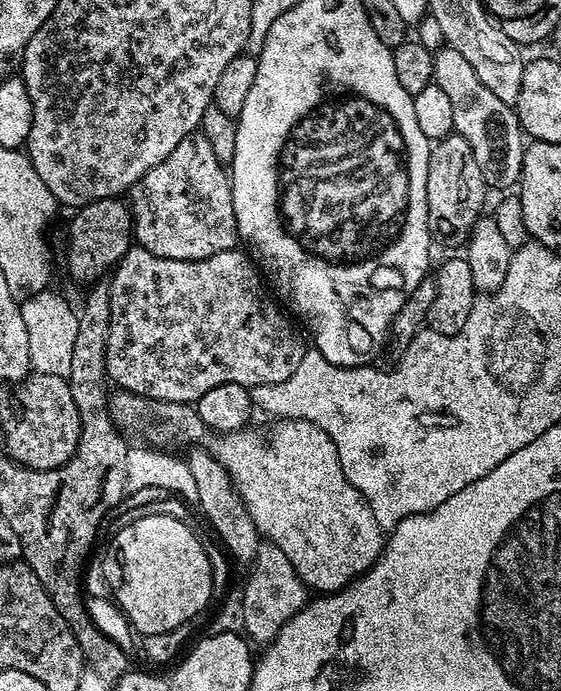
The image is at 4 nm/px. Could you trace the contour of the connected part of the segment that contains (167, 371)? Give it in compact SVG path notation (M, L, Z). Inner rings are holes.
M139 246L129 247L108 284L110 322L104 370L117 389L153 402L192 406L214 386L241 384L251 390L259 384L286 382L298 370L306 351L304 340L280 313L281 305L264 293L256 268L248 261L249 253L240 251L219 252L208 260L175 260L158 258Z

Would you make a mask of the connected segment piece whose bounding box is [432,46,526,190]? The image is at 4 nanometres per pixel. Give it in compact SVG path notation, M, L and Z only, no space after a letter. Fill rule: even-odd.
M445 46L440 49L439 52L435 53L434 55L434 74L432 75L432 79L438 86L442 86L442 91L447 94L450 98L450 103L452 105L452 108L454 109L454 132L455 135L461 136L462 138L466 138L466 142L470 142L470 150L474 150L474 158L478 161L478 170L482 170L482 178L484 179L485 185L489 189L492 188L506 188L502 190L508 190L511 188L508 188L517 183L520 179L520 171L522 170L522 158L524 157L524 146L526 143L526 136L525 133L522 131L520 126L520 119L516 116L516 110L515 107L508 101L503 101L498 98L497 95L493 93L489 89L489 87L485 86L483 80L474 72L474 67L470 66L469 62L466 62L466 58L462 56L458 52L458 50L451 48L449 46Z

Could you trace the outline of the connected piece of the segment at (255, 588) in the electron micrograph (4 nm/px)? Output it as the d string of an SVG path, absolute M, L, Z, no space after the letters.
M257 543L256 557L247 569L248 581L242 584L244 589L244 609L246 622L243 631L249 641L257 640L260 646L271 644L282 626L303 610L310 599L310 589L301 582L294 566L290 566L290 558L278 550L276 544Z

